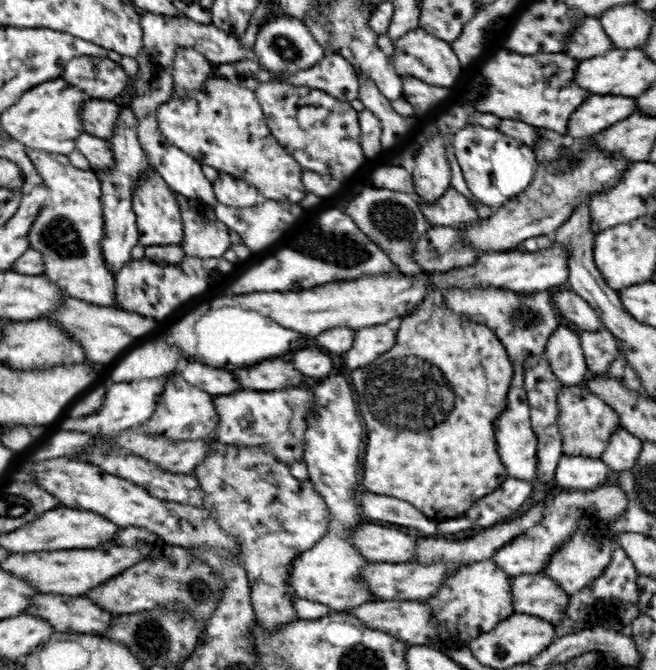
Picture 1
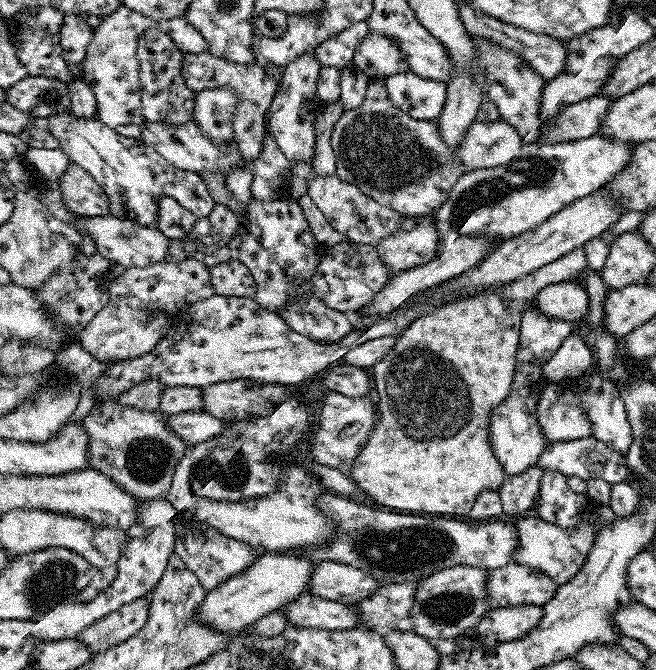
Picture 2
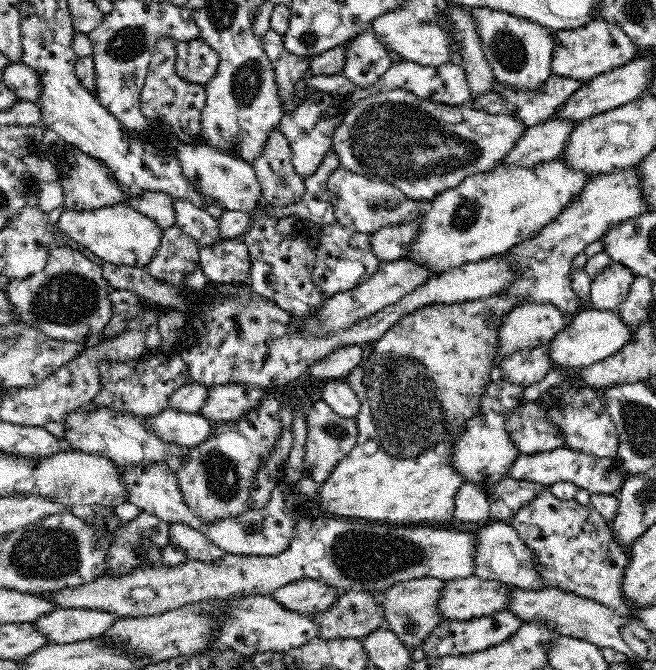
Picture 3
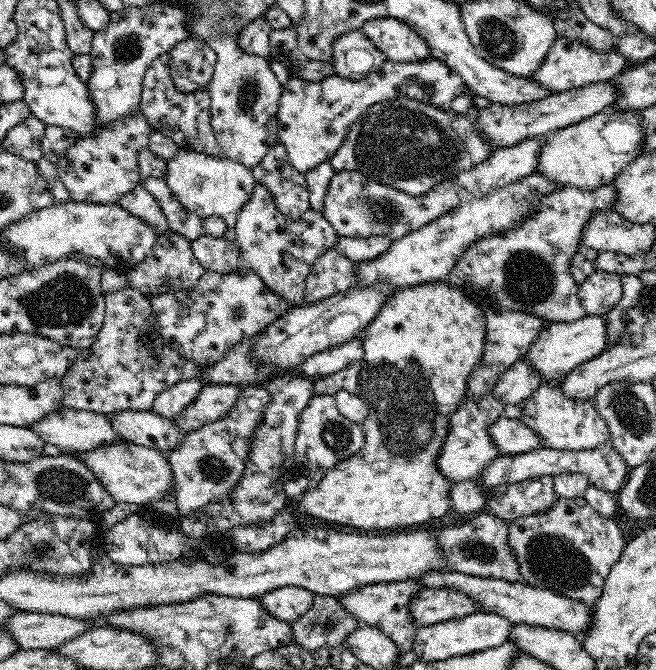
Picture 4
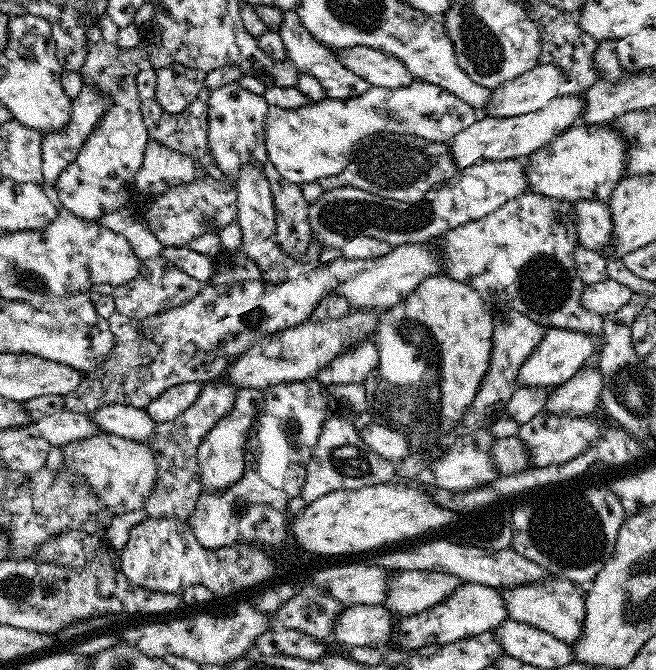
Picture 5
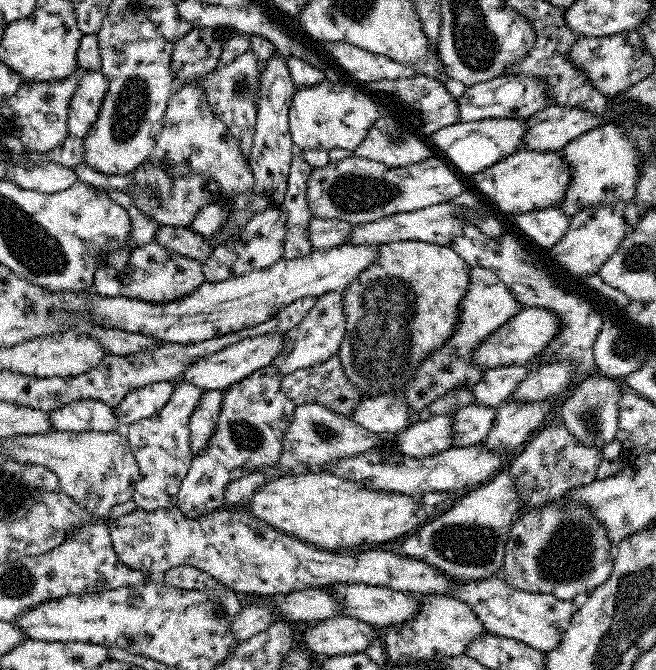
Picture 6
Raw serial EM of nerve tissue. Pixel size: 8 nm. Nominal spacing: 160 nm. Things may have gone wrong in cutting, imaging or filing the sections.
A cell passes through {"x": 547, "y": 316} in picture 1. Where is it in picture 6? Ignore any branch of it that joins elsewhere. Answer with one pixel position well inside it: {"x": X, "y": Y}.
{"x": 496, "y": 385}

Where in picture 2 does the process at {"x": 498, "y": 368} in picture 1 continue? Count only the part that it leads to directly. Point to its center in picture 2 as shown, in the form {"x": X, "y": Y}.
{"x": 438, "y": 385}

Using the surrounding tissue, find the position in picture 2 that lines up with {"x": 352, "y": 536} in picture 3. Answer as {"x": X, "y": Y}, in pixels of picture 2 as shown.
{"x": 367, "y": 526}

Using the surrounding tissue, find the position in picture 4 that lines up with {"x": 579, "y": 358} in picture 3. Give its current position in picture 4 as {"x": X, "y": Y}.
{"x": 579, "y": 358}

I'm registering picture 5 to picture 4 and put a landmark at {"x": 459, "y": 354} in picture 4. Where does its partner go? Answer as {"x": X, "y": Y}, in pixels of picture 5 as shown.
{"x": 476, "y": 367}

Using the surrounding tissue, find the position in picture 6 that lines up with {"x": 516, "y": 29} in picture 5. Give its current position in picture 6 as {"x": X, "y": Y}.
{"x": 515, "y": 25}

